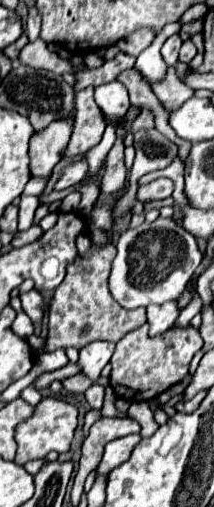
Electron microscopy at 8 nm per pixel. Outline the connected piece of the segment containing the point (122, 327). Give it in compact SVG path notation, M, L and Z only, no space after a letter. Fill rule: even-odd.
M116 199L96 203L94 209L86 215L86 225L88 229L102 229L108 237L104 247L92 245L86 253L80 253L76 261L72 261L66 267L66 277L64 281L56 287L54 295L48 301L48 337L44 341L44 351L52 353L56 349L66 349L66 347L76 347L82 349L84 345L92 341L118 341L122 339L128 331L138 329L140 325L146 323L146 309L122 309L110 295L108 291L108 275L110 275L110 265L114 259L114 245L112 245L112 231L114 231L114 219L112 211L116 207Z

